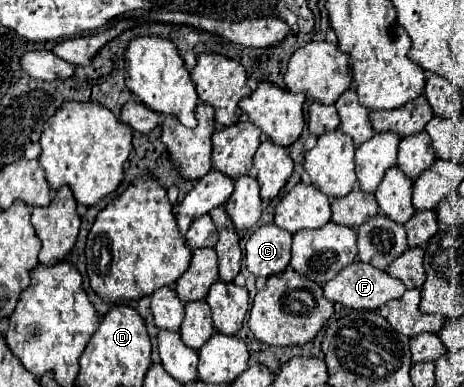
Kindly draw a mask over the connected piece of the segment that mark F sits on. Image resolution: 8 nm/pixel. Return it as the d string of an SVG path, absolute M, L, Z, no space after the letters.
M357 262L349 264L323 286L325 298L333 302L341 302L347 308L355 310L377 310L391 298L401 298L405 288L401 280L387 276L385 270L379 270L371 264Z

